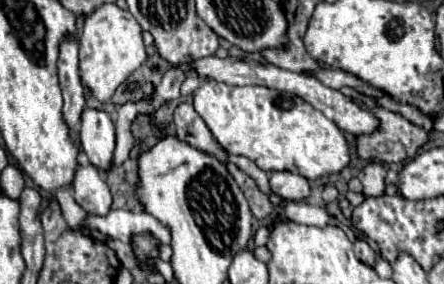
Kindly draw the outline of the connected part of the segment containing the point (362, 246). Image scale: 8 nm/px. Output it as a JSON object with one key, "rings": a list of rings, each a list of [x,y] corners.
{"rings":[[[357,239],[357,241],[355,241],[355,253],[357,253],[357,259],[359,259],[359,261],[363,261],[363,263],[369,265],[369,267],[375,267],[375,263],[377,263],[377,253],[369,247],[367,241]]]}

